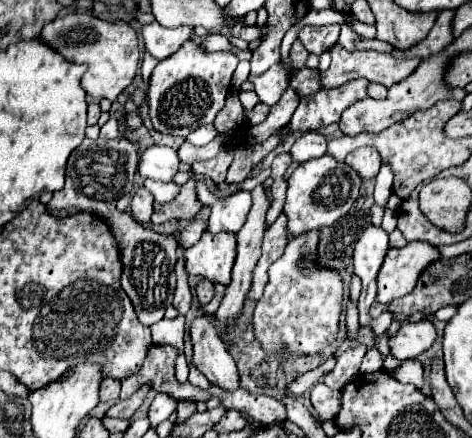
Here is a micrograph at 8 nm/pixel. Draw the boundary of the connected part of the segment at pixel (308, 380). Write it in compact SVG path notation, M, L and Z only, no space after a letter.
M336 355L328 357L328 359L324 361L324 365L320 365L318 369L308 371L308 373L300 375L296 381L292 381L292 383L288 385L288 391L290 391L290 393L294 393L294 395L300 395L300 393L308 391L308 389L310 389L314 383L318 383L318 379L320 379L324 373L332 371L332 369L334 369L334 365L336 365Z

